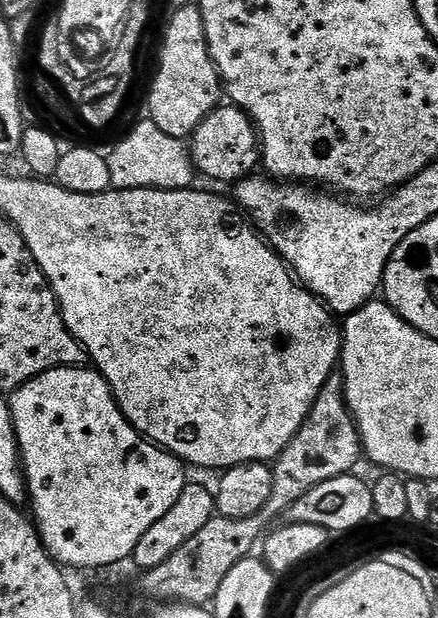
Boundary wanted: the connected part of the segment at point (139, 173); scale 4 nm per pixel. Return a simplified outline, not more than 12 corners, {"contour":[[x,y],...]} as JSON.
{"contour":[[149,118],[115,148],[125,189],[185,189],[197,178],[186,141]]}

